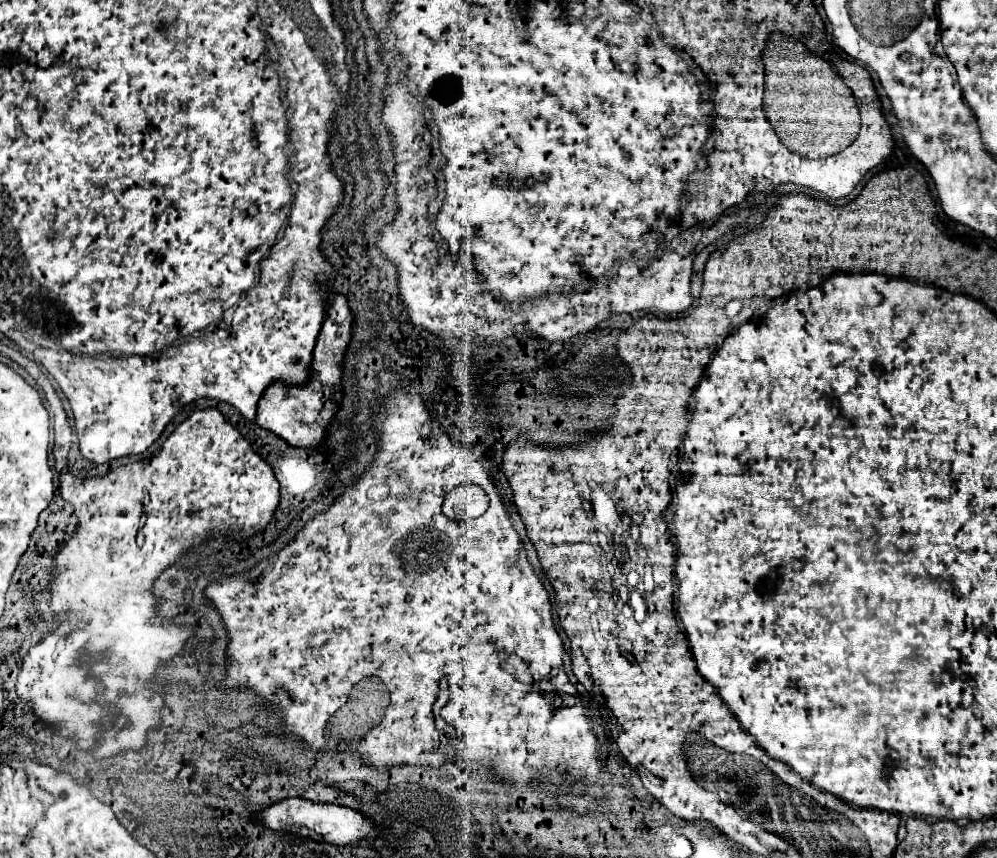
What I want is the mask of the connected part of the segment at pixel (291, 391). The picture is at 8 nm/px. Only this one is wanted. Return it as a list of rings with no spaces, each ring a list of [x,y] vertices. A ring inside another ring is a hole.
[[[309,381],[305,387],[271,385],[259,401],[257,425],[273,431],[293,447],[309,447],[321,451],[321,447],[325,447],[327,427],[337,415],[339,403],[341,403],[341,393],[333,389],[325,389],[321,381]],[[327,405],[335,405],[335,407],[329,409]]]

